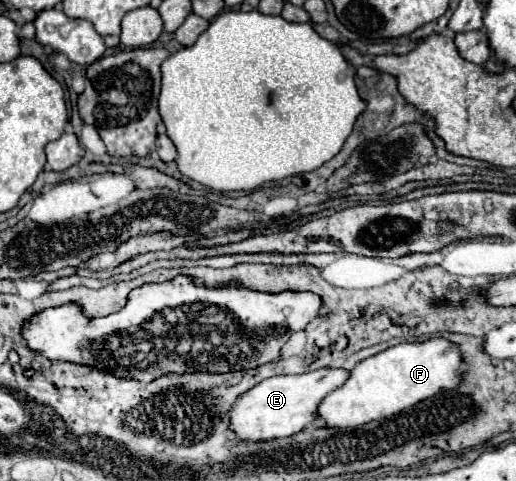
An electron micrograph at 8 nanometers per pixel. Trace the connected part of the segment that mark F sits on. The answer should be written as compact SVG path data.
M439 337L425 343L401 343L357 363L347 381L319 403L317 415L321 421L325 421L323 427L357 429L375 419L397 415L441 389L459 385L459 381L461 357L455 343Z

